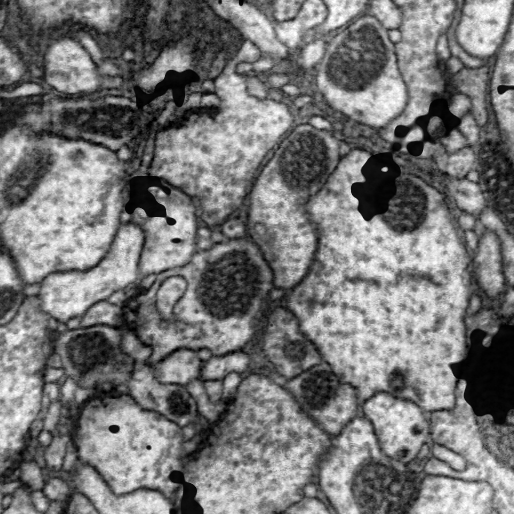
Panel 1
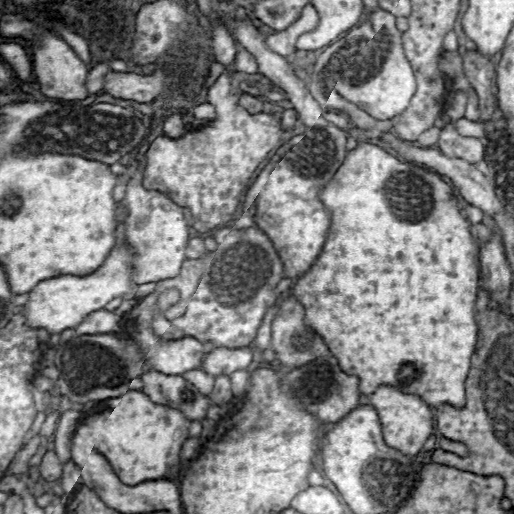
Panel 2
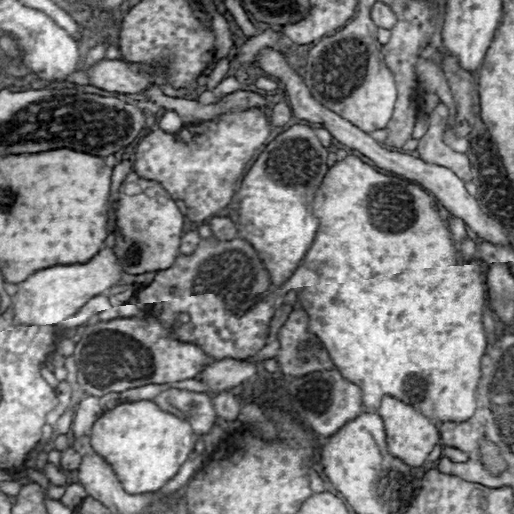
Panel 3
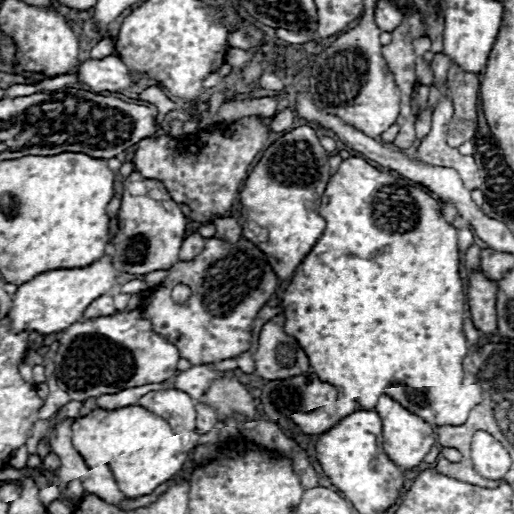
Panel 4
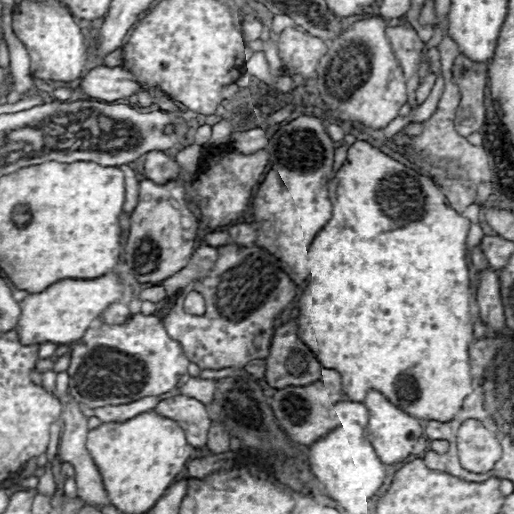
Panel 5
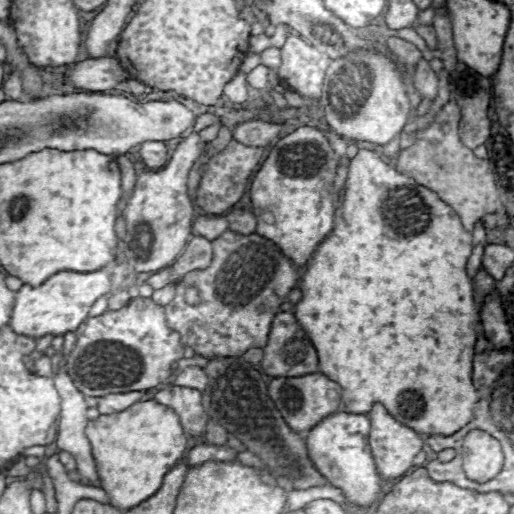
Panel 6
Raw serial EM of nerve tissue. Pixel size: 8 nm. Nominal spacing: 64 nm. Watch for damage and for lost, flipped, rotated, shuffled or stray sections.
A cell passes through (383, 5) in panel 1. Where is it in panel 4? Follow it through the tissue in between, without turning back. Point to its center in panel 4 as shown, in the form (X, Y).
(389, 17)

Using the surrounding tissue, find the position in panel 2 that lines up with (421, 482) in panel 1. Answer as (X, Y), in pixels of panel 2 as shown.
(428, 472)

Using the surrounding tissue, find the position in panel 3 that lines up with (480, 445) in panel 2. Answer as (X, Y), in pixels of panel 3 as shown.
(485, 454)

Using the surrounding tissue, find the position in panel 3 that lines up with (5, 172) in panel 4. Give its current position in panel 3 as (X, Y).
(2, 171)

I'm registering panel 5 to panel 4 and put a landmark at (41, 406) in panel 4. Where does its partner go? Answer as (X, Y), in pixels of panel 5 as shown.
(53, 415)

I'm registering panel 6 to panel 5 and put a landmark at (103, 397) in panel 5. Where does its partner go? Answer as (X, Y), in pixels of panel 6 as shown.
(100, 386)

